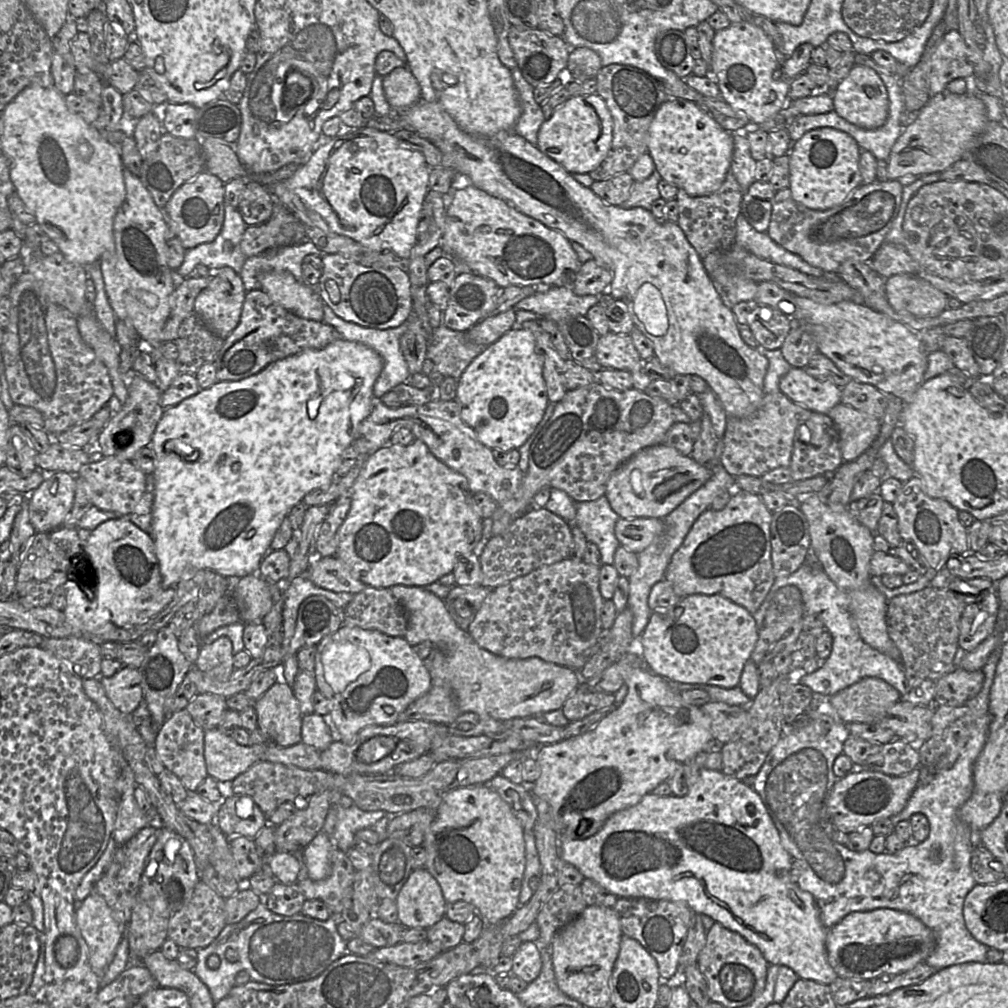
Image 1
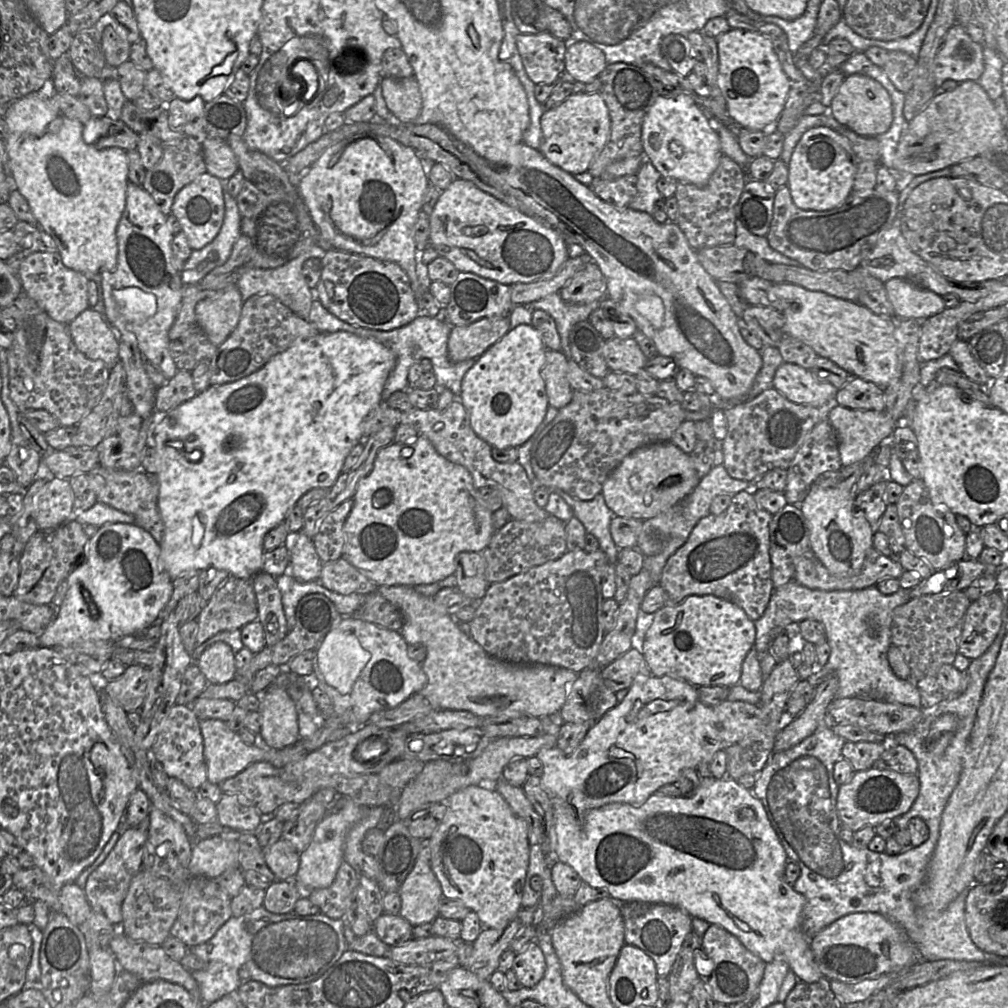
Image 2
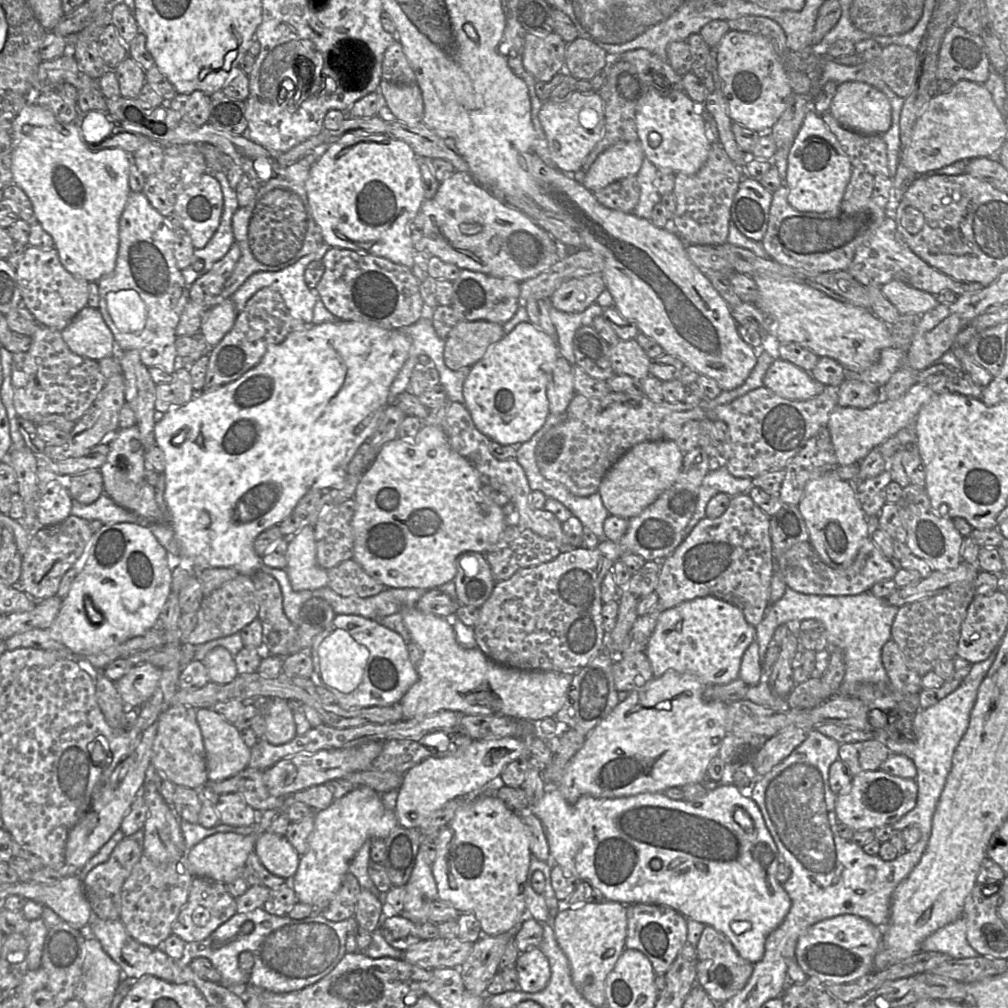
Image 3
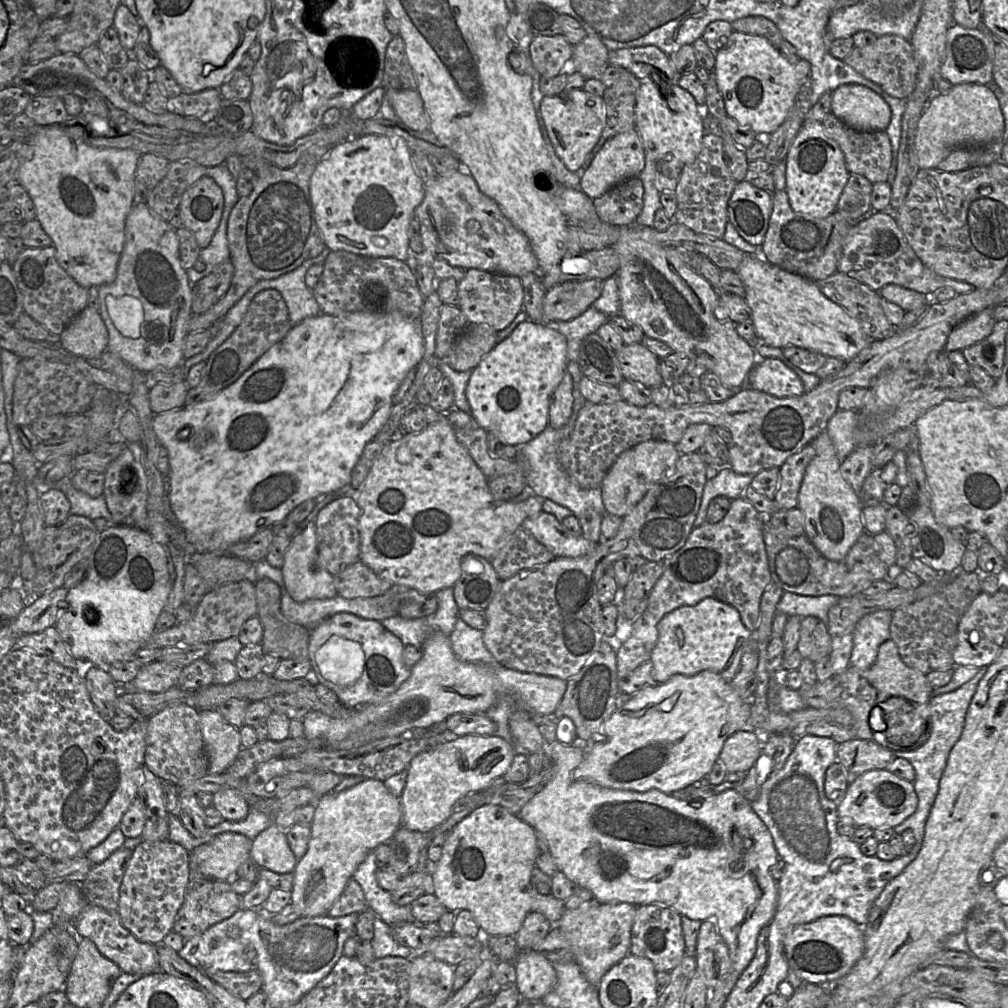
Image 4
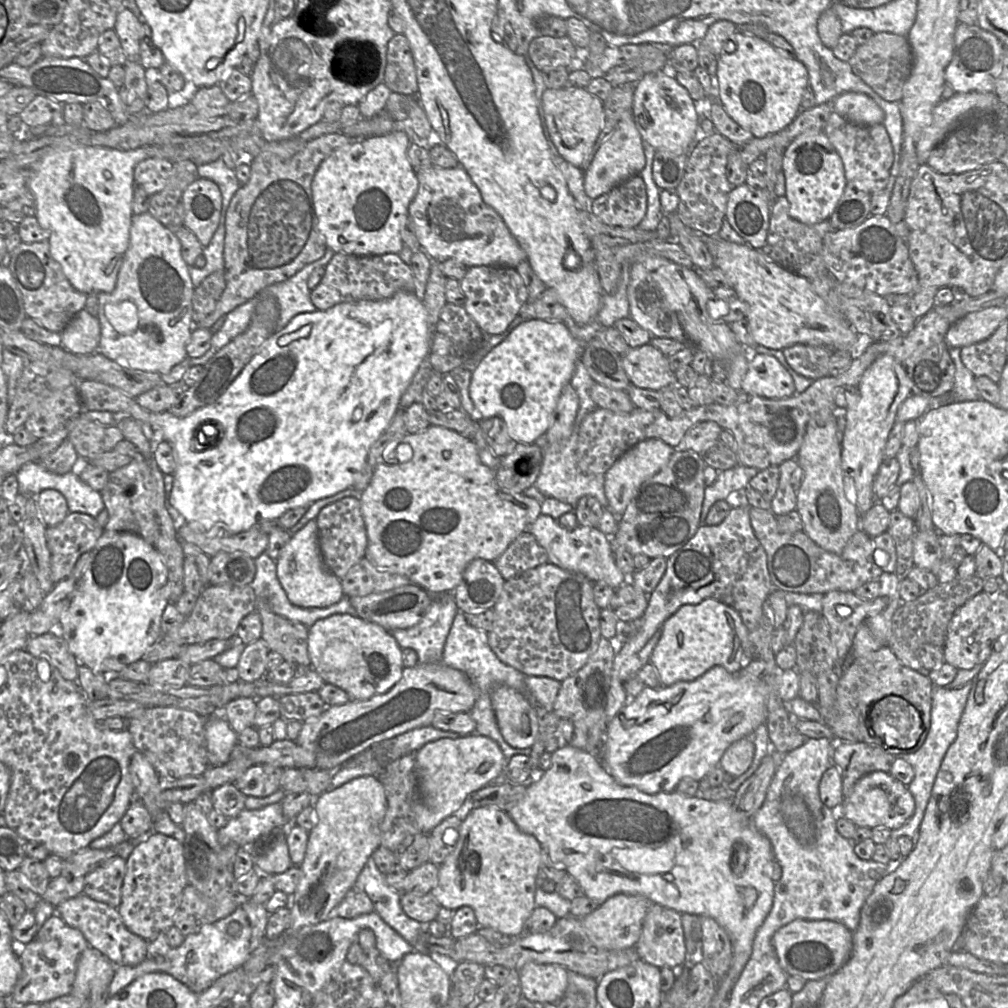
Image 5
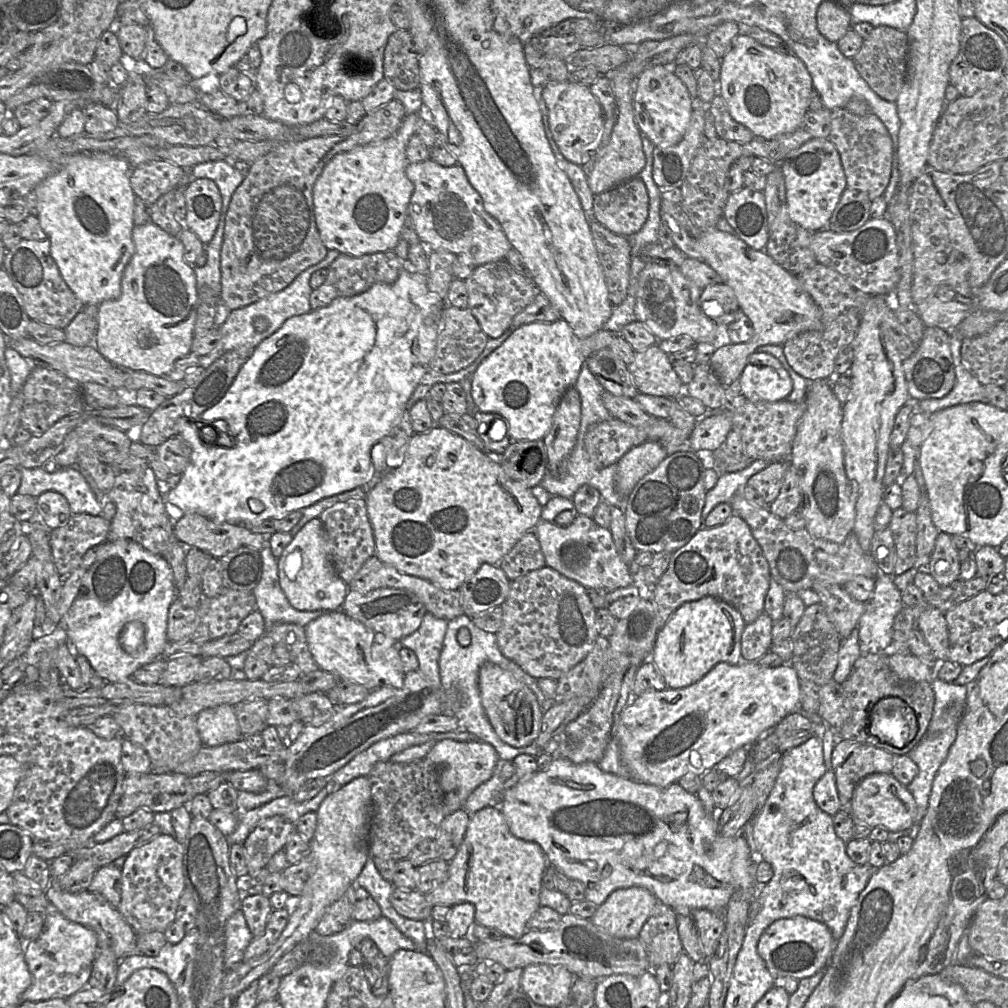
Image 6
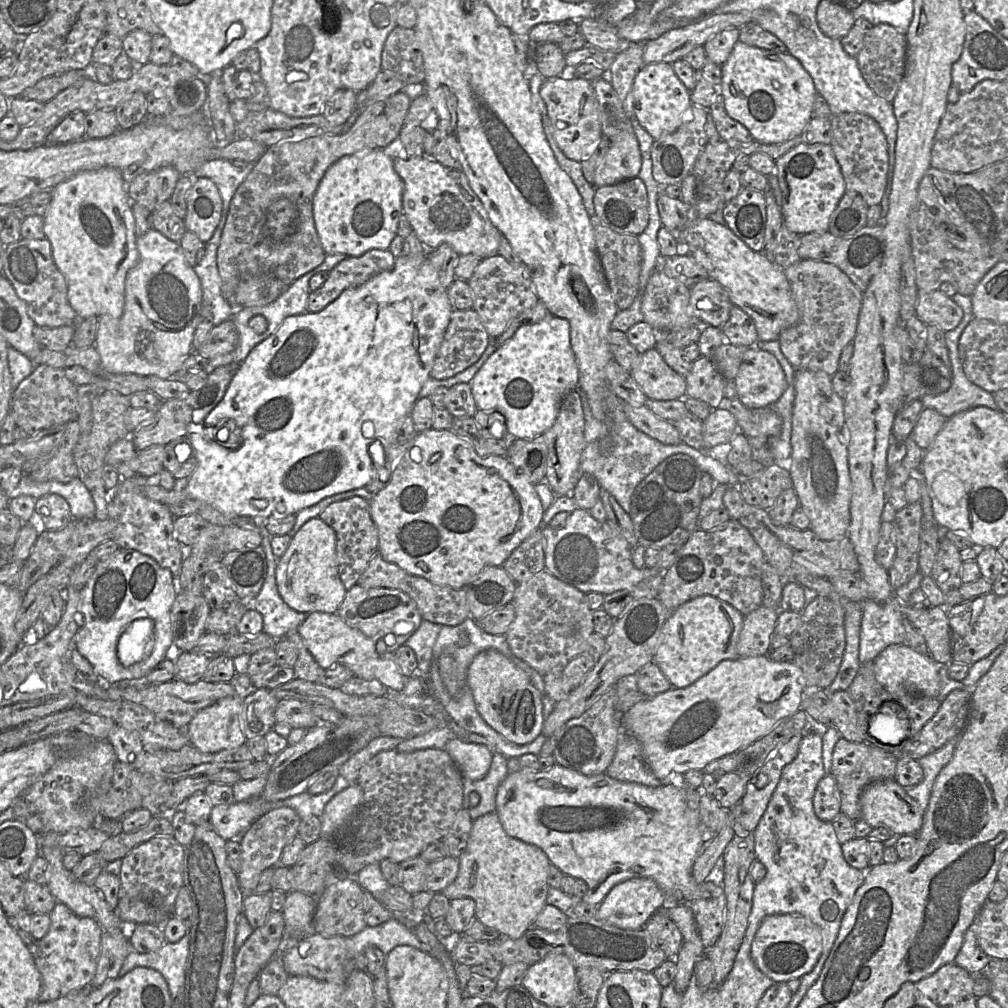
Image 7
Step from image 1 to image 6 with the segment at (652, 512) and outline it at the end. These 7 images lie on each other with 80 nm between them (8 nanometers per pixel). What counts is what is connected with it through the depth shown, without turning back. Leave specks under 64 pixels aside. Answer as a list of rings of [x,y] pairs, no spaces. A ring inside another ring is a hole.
[[[647,440],[633,447],[617,462],[617,492],[623,497],[628,497],[636,484],[667,456],[664,446],[658,441]]]

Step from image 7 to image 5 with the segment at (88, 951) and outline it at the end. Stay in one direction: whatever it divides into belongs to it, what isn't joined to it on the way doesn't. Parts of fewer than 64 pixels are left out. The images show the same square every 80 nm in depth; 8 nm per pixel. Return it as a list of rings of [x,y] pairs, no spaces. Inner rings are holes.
[[[55,913],[38,930],[35,937],[19,949],[22,971],[9,997],[9,1004],[46,1004],[72,991],[80,954],[89,946],[84,935],[67,925]]]

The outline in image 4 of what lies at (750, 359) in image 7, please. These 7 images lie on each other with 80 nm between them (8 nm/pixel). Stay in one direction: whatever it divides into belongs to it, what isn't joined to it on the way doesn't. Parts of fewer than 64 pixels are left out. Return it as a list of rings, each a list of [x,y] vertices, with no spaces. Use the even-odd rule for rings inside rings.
[[[759,358],[748,374],[747,386],[778,398],[805,393],[800,377],[781,360]]]

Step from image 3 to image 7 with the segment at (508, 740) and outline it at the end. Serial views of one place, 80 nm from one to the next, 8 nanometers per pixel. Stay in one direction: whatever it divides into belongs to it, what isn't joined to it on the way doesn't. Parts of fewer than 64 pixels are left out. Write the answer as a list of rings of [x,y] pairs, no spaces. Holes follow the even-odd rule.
[[[457,738],[449,740],[444,750],[457,764],[463,778],[472,781],[486,776],[495,752],[483,744],[468,743]]]

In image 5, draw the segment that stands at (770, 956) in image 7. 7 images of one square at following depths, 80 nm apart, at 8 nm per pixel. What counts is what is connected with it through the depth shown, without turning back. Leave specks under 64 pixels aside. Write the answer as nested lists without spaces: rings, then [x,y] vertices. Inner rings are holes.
[[[794,920],[778,929],[772,938],[779,965],[789,976],[818,980],[830,977],[849,959],[853,949],[853,932],[832,920]]]

